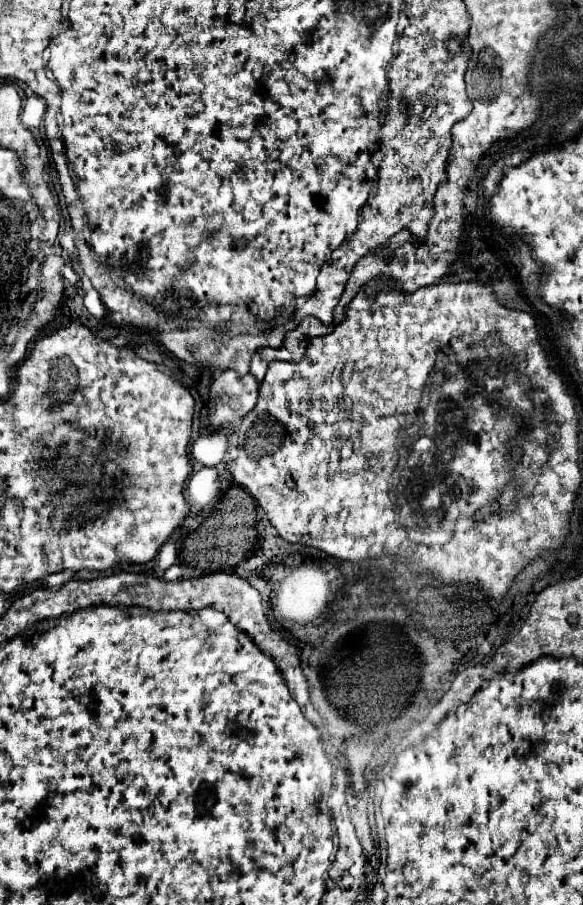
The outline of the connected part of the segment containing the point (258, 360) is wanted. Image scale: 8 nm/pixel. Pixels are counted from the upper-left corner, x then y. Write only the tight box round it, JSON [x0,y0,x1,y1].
[251,348,291,382]

